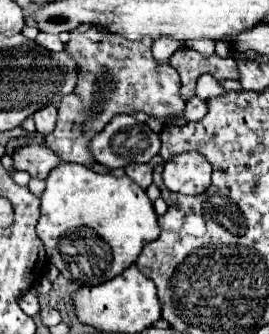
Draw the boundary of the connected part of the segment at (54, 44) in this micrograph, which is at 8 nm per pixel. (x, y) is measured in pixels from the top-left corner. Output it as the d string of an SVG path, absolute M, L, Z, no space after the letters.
M40 32L38 38L36 38L36 42L38 42L40 46L44 46L46 50L52 50L52 52L60 52L60 50L64 50L64 44L60 42L60 38L58 38L56 34Z

